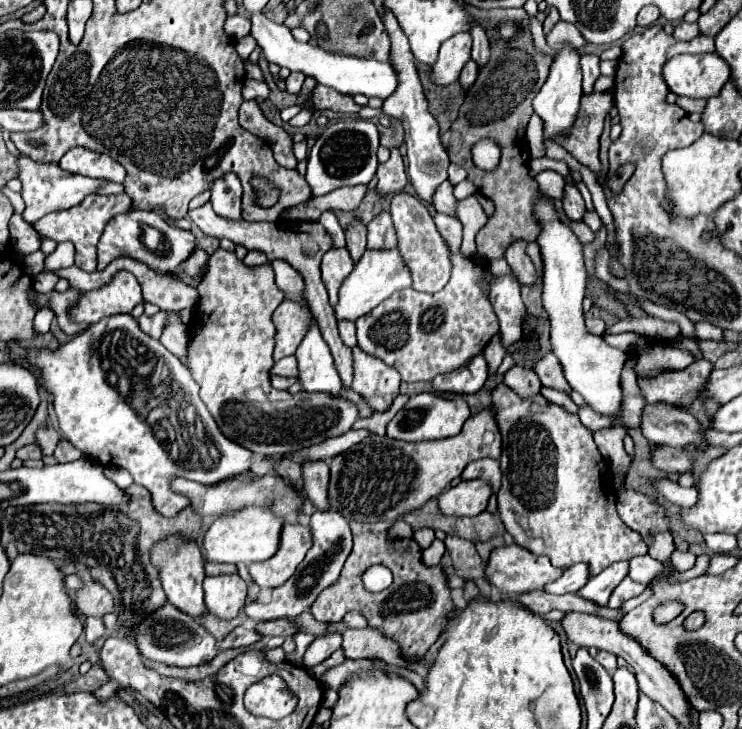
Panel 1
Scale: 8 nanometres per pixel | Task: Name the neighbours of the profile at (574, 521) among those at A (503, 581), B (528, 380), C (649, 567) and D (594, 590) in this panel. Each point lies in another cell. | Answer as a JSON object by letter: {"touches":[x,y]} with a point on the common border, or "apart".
{"A":{"touches":[540,554]},"B":{"touches":[517,393]},"C":{"touches":[637,556]},"D":{"touches":[610,564]}}

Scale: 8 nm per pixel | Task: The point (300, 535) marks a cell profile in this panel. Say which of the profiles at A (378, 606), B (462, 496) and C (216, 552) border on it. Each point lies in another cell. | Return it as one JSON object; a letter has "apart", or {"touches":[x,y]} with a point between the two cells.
{"A":"apart","B":"apart","C":{"touches":[276,548]}}

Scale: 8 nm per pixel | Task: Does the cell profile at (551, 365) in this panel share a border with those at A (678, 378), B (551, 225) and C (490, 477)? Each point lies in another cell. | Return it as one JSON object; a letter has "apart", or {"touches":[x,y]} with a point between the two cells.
{"A":"apart","B":{"touches":[562,368]},"C":"apart"}

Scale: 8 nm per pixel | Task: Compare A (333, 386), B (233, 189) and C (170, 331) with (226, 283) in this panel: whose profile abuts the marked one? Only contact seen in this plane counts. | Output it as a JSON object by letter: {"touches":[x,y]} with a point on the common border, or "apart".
{"A":{"touches":[320,391]},"B":"apart","C":{"touches":[186,345]}}

